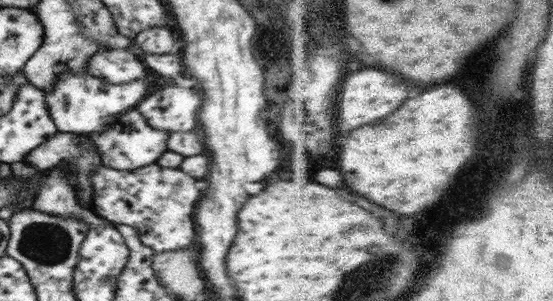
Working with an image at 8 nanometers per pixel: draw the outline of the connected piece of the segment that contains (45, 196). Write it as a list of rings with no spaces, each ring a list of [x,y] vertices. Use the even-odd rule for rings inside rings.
[[[51,169],[51,175],[45,177],[45,183],[37,195],[37,205],[32,203],[32,208],[51,215],[71,216],[77,221],[85,221],[89,229],[101,227],[101,225],[115,225],[111,222],[105,223],[105,219],[95,215],[83,215],[84,208],[79,207],[73,195],[73,189],[67,185],[67,179],[61,169]]]

